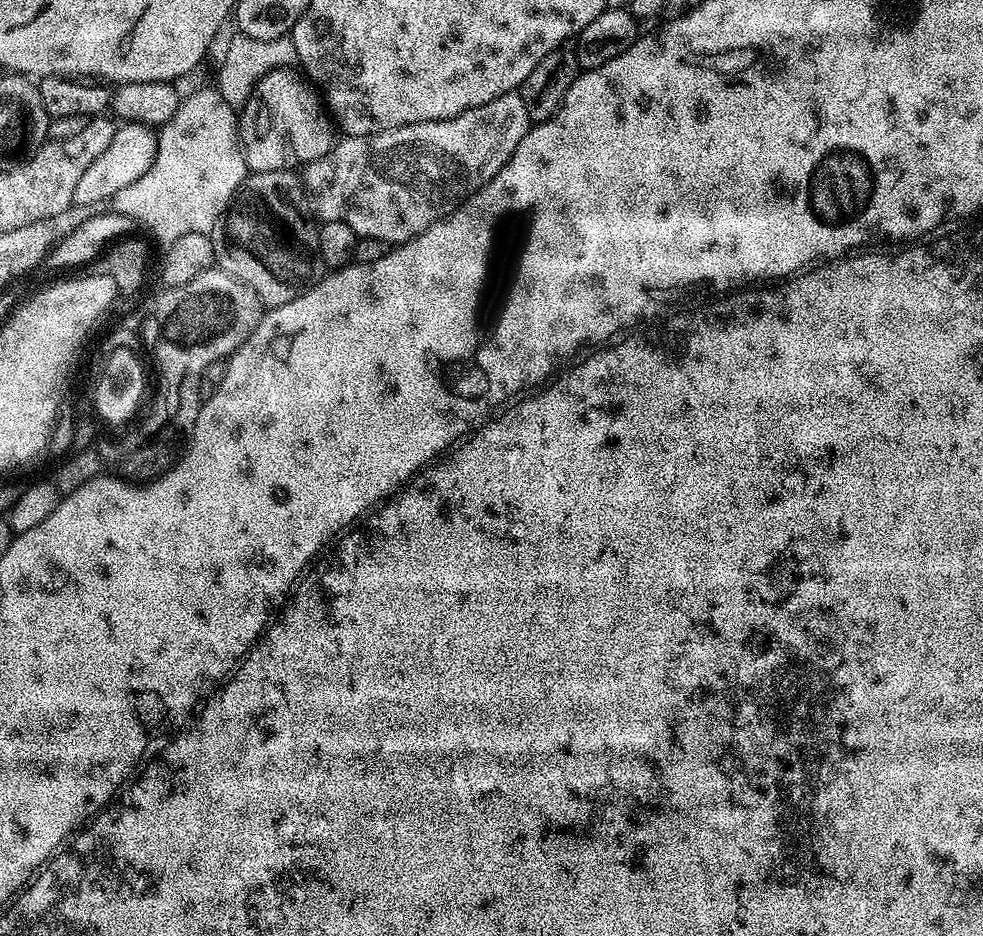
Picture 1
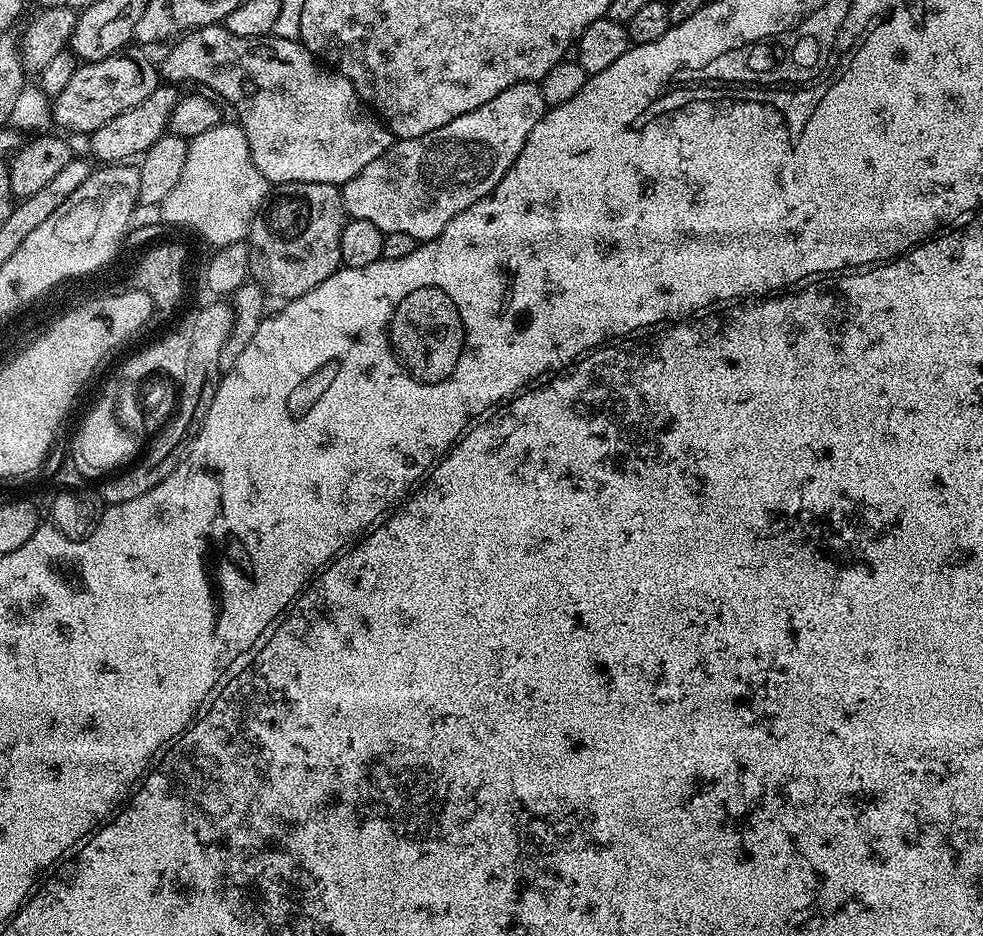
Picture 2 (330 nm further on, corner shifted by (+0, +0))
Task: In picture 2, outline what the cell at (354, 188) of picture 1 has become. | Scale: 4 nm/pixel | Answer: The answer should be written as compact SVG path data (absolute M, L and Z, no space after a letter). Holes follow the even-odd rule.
M529 82L515 84L502 94L490 98L486 106L478 106L470 114L462 114L462 118L454 118L454 122L446 122L438 130L430 130L430 134L422 134L409 140L397 139L366 170L362 170L354 178L343 184L344 211L353 220L374 222L378 230L384 233L410 234L418 242L432 240L462 210L474 206L484 196L491 196L498 182L510 170L510 166L518 158L522 146L526 146L526 138L534 126L543 118L546 105L542 98L539 83Z

